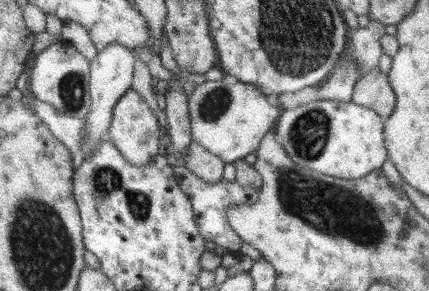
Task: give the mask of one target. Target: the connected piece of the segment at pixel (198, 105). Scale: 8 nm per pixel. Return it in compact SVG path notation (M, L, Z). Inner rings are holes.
M224 74L221 80L205 81L196 85L192 95L188 96L189 115L191 120L191 133L193 139L204 150L208 150L225 163L234 163L256 151L264 135L274 128L279 115L282 113L280 106L268 103L265 95L256 85L236 80Z

